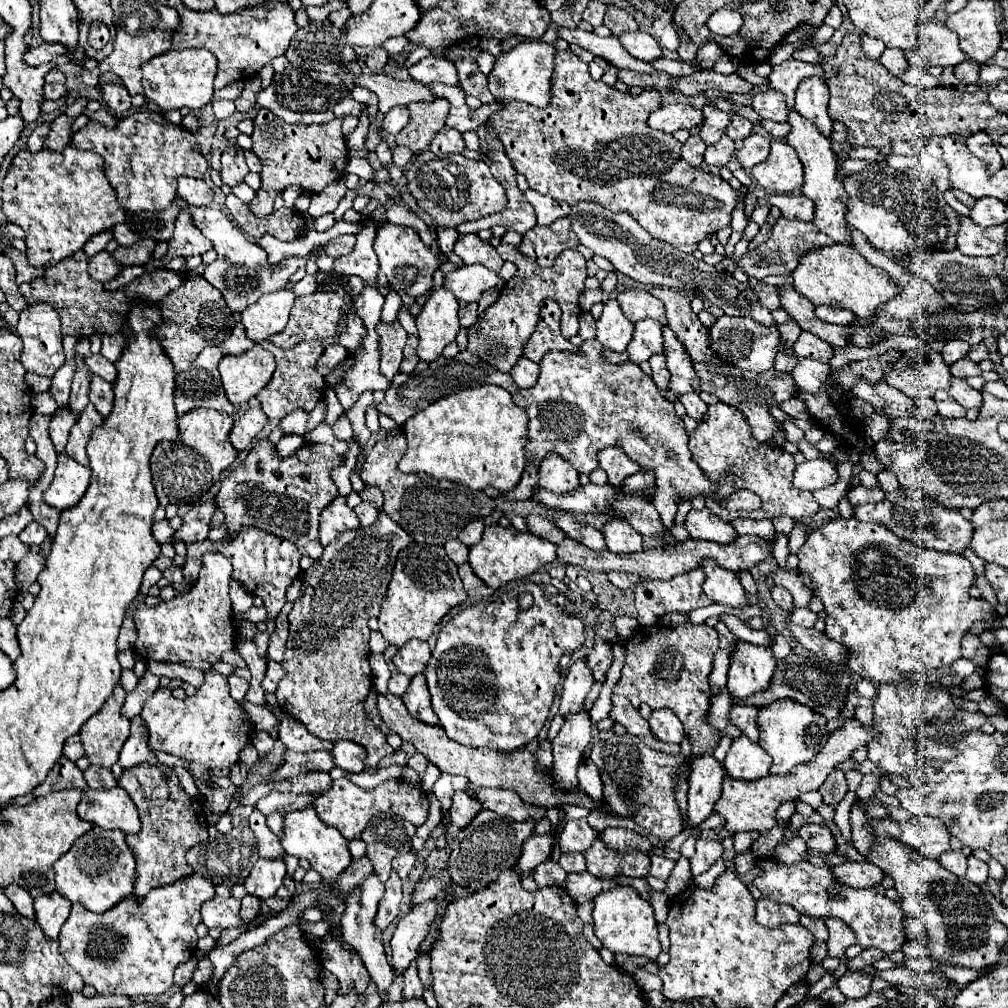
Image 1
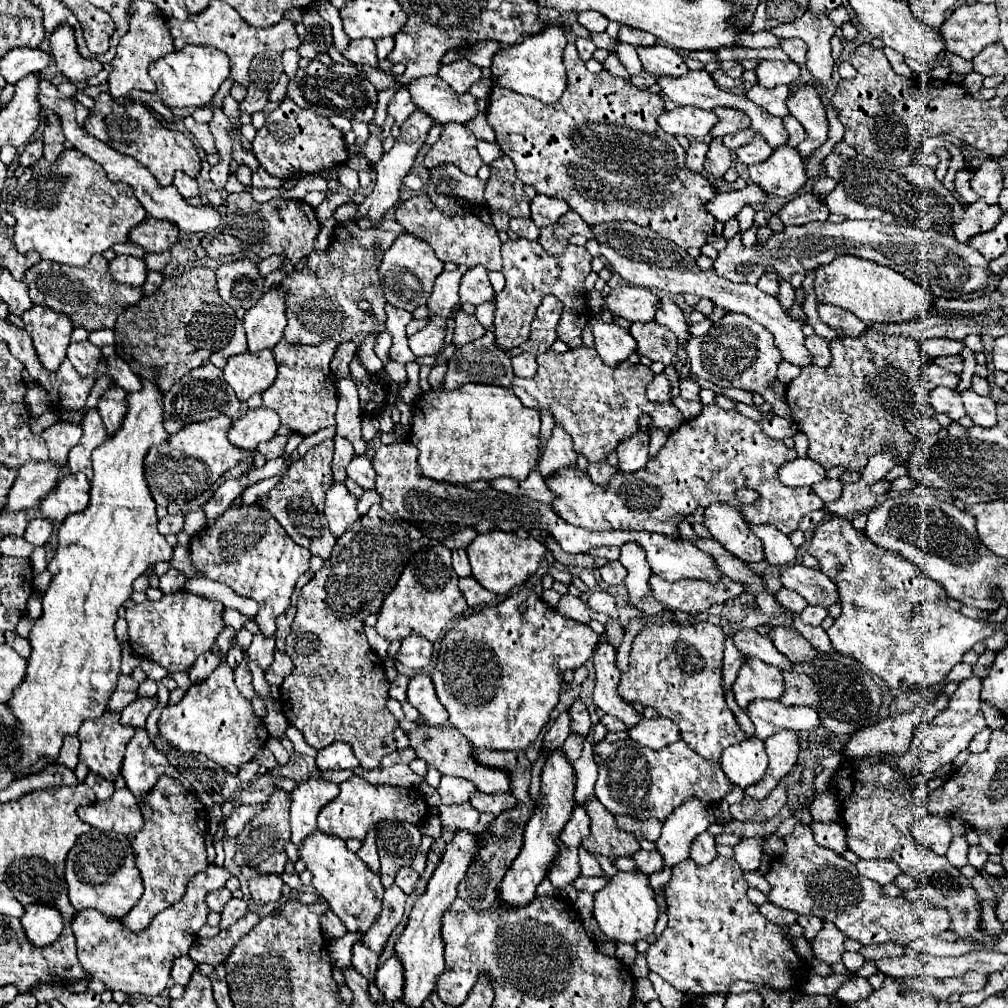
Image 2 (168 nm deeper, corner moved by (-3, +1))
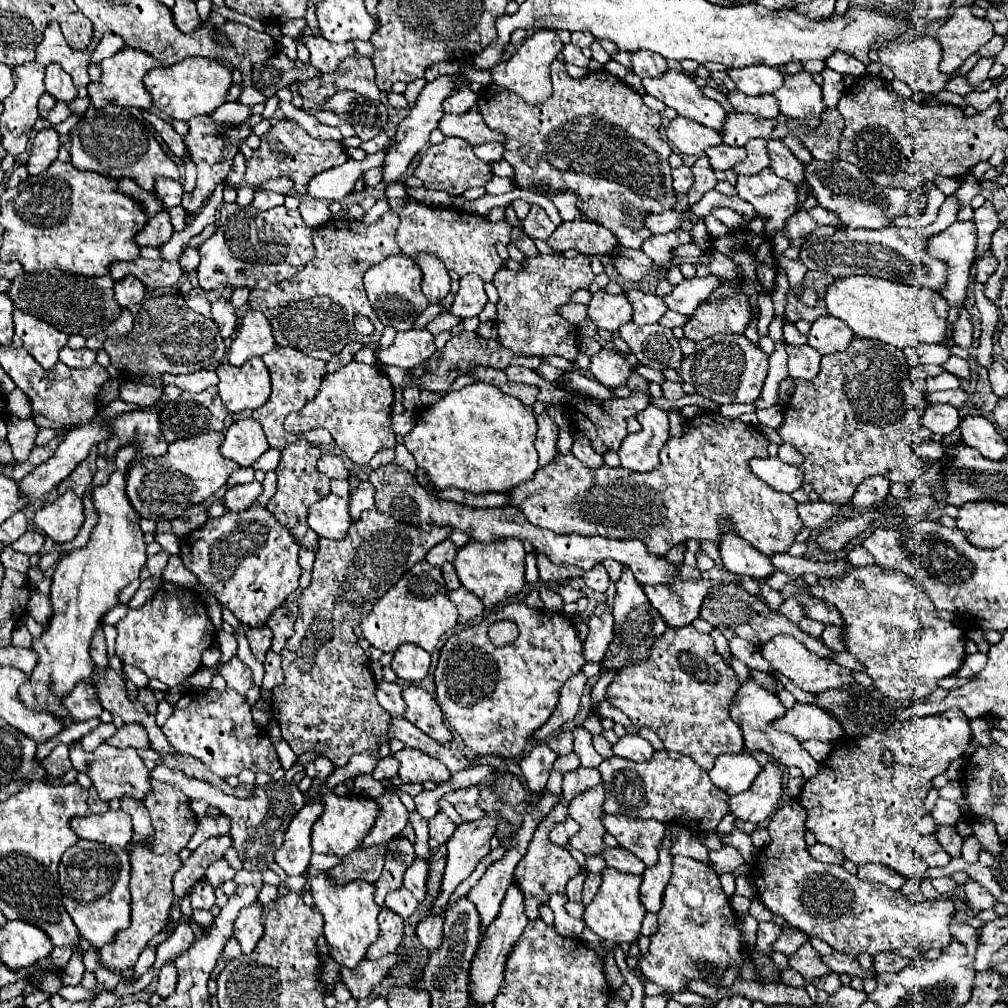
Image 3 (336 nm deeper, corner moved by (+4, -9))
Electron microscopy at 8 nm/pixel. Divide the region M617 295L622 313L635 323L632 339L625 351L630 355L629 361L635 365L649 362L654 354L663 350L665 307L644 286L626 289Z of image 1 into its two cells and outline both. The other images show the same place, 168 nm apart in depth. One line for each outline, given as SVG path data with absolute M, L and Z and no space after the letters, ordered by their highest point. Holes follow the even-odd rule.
M638 286L626 289L617 295L622 313L632 323L643 321L643 319L647 318L664 321L665 307L660 299L656 299L651 295L648 288Z
M652 318L635 323L632 339L625 351L630 355L629 361L631 363L640 365L644 361L649 362L654 354L661 353L664 344L663 327L664 321L652 320Z

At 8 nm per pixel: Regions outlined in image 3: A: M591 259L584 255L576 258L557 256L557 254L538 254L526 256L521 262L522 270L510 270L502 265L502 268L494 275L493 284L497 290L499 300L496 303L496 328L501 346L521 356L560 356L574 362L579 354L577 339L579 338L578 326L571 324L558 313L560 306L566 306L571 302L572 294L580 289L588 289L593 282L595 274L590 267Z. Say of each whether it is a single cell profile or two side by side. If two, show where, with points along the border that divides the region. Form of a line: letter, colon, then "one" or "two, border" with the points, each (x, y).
A: one

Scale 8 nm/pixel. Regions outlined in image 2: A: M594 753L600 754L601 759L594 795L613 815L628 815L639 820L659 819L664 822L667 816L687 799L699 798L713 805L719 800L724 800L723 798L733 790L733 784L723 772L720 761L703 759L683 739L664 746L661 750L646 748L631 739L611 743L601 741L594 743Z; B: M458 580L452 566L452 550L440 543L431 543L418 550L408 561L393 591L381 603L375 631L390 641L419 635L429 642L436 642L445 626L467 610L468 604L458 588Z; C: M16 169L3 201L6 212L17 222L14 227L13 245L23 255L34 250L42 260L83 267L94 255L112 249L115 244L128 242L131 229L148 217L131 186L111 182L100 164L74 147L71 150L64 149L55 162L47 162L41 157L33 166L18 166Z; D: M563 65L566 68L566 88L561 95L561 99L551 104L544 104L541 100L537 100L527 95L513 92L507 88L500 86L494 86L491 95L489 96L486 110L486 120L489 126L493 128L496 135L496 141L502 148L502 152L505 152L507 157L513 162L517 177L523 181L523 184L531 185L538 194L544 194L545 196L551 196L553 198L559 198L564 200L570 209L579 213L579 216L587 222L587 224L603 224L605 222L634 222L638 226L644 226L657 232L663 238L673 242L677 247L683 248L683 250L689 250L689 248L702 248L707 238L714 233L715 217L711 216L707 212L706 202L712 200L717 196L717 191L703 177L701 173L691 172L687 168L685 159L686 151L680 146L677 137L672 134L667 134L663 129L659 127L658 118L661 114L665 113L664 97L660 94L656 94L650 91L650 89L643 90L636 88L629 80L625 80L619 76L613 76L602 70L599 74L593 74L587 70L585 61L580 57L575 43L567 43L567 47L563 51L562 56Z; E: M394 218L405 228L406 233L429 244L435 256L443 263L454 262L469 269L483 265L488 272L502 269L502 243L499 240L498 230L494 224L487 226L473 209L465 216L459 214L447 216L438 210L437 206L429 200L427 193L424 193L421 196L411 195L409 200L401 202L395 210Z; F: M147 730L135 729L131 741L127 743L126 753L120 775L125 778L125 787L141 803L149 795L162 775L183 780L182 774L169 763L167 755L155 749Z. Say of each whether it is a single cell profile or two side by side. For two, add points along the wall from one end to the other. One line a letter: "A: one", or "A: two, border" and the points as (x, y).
A: one
B: one
C: one
D: one
E: one
F: one

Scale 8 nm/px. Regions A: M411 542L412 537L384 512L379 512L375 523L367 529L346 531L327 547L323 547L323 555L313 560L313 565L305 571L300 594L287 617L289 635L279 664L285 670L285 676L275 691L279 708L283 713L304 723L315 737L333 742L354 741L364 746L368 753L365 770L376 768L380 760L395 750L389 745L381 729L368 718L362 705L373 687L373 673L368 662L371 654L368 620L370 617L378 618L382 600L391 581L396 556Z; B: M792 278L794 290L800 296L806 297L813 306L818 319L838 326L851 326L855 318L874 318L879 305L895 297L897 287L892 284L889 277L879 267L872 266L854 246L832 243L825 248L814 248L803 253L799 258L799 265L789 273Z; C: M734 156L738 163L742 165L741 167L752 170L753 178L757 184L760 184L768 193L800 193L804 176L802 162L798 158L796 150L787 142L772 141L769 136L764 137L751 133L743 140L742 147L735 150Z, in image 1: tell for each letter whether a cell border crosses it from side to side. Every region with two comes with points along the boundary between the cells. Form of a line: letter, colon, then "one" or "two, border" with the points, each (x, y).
A: one
B: two, border (815, 306), (823, 303), (833, 304), (847, 308), (855, 317)
C: two, border (771, 140), (767, 156), (751, 169)

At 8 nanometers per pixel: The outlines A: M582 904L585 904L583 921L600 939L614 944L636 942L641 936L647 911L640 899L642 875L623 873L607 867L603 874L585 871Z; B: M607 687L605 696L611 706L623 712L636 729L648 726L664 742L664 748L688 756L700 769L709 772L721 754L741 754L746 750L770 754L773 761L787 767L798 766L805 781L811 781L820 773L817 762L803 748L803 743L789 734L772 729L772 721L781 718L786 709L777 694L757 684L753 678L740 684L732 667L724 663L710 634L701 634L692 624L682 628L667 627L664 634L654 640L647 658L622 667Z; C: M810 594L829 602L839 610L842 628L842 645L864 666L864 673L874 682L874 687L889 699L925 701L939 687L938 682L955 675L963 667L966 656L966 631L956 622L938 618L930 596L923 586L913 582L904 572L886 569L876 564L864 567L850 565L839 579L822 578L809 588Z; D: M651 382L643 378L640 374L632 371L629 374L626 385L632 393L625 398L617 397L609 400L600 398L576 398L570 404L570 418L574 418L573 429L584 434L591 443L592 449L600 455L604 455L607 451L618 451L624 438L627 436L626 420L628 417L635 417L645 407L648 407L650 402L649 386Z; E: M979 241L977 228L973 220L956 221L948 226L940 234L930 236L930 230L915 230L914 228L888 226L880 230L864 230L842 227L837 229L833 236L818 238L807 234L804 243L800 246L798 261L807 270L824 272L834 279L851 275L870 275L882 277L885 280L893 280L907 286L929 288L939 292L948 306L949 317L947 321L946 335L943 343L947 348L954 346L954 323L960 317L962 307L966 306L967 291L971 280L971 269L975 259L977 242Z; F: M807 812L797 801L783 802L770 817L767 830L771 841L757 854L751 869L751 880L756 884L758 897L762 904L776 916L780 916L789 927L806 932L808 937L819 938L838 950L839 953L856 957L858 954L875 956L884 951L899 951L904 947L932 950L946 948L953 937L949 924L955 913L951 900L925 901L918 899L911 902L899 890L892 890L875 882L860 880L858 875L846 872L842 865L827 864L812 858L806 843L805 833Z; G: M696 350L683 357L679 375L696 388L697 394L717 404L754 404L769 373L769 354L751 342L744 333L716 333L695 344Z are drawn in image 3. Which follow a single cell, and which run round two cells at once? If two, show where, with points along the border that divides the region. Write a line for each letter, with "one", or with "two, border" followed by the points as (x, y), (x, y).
A: two, border (601, 875), (601, 882), (597, 891), (585, 905)
B: two, border (741, 684), (730, 702), (728, 713), (729, 717), (740, 728), (743, 746), (746, 749)
C: one
D: one
E: two, border (931, 236), (927, 241), (927, 251), (946, 265), (946, 280), (941, 292)
F: one
G: one

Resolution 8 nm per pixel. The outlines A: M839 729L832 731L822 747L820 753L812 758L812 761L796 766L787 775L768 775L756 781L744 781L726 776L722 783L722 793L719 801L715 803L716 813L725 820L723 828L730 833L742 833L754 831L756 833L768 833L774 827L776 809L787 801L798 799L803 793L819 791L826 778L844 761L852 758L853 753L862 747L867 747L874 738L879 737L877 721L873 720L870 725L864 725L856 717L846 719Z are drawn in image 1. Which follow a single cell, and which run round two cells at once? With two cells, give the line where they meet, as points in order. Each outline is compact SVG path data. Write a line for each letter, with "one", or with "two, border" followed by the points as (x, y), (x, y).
A: one

